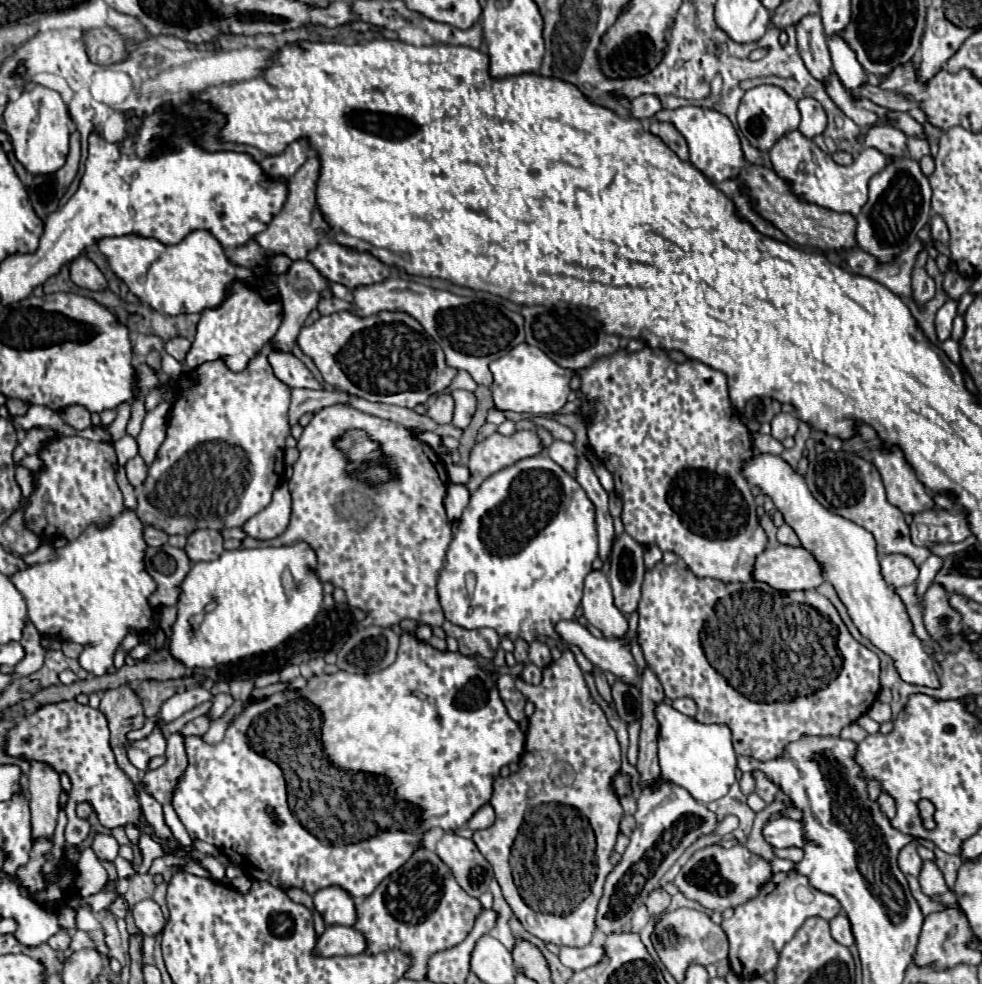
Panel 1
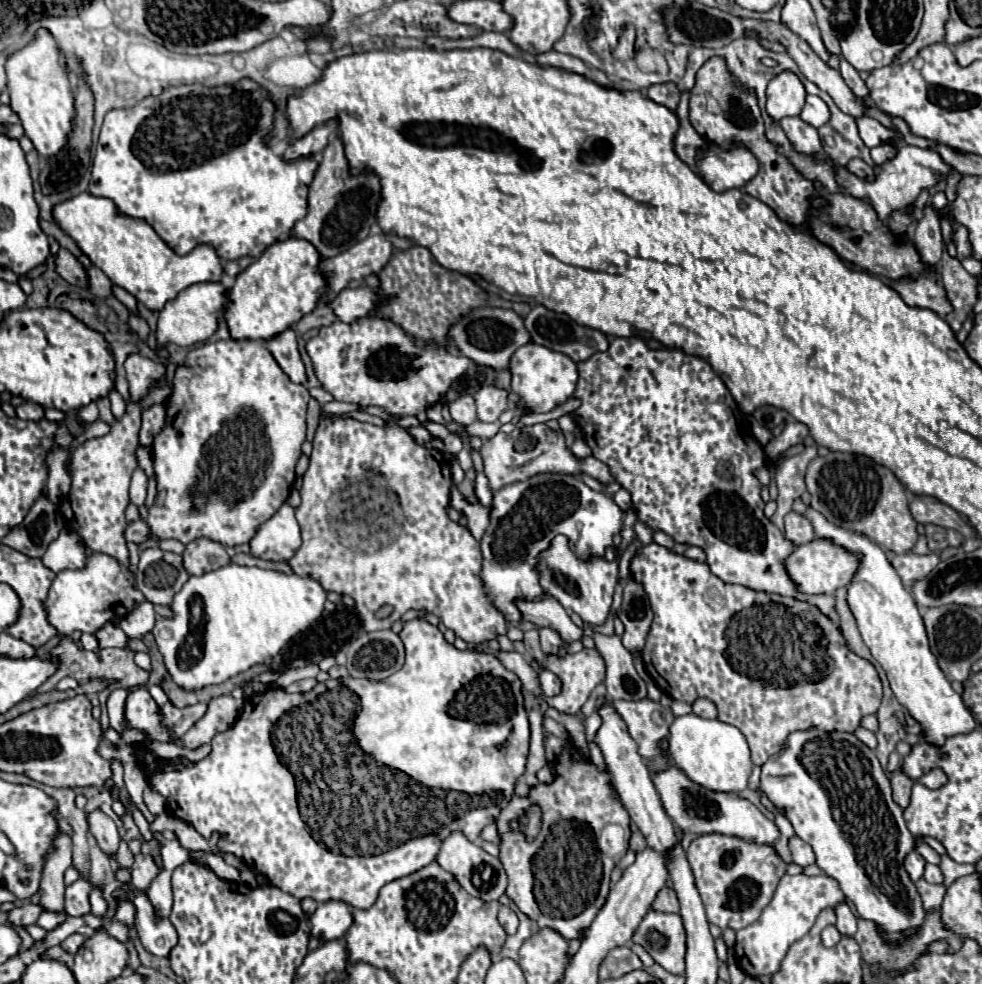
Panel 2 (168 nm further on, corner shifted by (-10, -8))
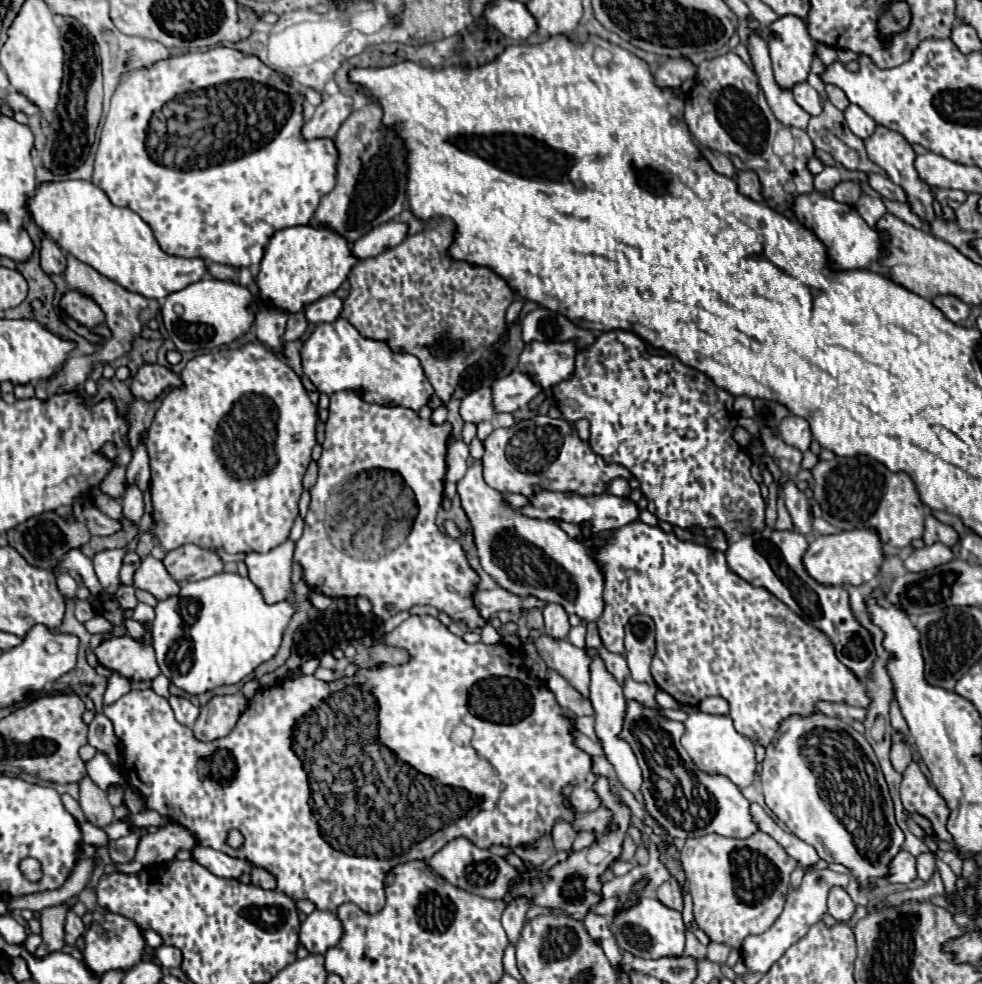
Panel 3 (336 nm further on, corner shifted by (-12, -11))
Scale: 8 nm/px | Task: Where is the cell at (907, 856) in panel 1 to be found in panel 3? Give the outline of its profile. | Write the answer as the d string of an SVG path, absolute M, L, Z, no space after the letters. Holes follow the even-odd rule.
M901 850L901 854L897 854L897 858L893 858L893 862L889 864L889 878L885 878L885 882L909 884L915 878L917 878L915 856L911 856L909 852Z

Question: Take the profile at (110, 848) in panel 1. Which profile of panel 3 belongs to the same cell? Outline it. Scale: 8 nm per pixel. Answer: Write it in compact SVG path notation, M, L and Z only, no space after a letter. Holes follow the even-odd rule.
M81 778L79 782L79 804L89 822L95 826L109 826L113 822L113 806L107 800L107 794L89 778Z

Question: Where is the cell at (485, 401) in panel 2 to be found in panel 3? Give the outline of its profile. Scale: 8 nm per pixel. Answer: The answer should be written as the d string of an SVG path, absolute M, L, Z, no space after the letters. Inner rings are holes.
M513 370L513 374L507 374L493 384L493 404L497 412L515 412L527 408L539 392L541 386L537 386L531 374Z

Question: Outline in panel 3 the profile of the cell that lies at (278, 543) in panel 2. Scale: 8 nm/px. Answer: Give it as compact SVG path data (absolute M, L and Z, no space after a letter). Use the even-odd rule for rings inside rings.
M287 540L267 554L247 554L249 580L261 590L265 602L283 602L293 596L291 590L291 562L295 542Z

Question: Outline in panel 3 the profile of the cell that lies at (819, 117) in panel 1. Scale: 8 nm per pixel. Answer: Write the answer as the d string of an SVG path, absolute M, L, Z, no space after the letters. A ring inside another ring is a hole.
M801 82L801 84L797 84L797 86L793 86L793 88L797 88L795 90L795 102L805 110L805 112L809 112L811 116L817 116L817 114L821 114L821 98L819 98L819 94L807 84L807 82Z

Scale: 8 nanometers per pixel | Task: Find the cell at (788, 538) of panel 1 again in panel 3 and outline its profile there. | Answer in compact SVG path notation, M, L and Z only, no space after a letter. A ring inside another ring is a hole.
M787 480L783 484L783 500L785 506L793 518L795 524L795 532L801 532L805 536L811 534L811 512L809 512L809 502L807 496L795 486L793 480Z

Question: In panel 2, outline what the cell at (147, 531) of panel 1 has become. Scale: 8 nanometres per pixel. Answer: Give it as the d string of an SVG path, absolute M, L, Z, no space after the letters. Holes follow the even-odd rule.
M135 521L135 523L129 523L127 529L125 529L125 539L127 541L133 541L137 545L145 543L147 539L151 539L153 533L149 531L149 525L145 521Z

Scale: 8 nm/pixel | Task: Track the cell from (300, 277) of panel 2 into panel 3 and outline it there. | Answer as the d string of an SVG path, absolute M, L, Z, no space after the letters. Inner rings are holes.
M289 226L279 230L265 248L257 274L259 298L285 312L301 312L305 304L333 294L347 280L349 270L357 262L349 242L345 242L341 234L333 234L329 226Z

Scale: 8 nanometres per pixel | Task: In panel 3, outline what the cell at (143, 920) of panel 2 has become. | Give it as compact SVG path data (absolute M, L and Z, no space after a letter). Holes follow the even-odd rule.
M163 944L161 948L155 950L155 954L157 954L157 960L159 960L159 964L163 968L179 968L181 962L183 962L181 952L177 948L173 948L173 946L165 946Z

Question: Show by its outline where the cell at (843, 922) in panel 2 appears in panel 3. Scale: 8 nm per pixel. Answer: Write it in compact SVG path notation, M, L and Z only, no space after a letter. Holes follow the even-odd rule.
M833 886L833 890L829 890L827 906L829 906L829 914L831 914L837 922L849 920L849 918L853 916L853 912L855 912L853 900L851 900L849 894L845 892L845 888L841 888L841 886Z

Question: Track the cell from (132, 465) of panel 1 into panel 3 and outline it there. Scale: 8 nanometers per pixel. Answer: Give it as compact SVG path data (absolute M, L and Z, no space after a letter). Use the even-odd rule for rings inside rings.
M129 486L125 496L121 498L123 506L123 518L127 518L131 524L137 524L143 516L143 492L137 486Z

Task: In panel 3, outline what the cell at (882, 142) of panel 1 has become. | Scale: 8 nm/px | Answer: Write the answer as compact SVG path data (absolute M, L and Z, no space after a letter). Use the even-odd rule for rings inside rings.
M849 104L843 114L845 114L845 120L847 120L847 124L849 124L849 128L851 128L851 132L853 132L855 136L859 136L859 138L869 138L869 136L873 134L873 130L875 130L877 124L875 124L873 118L869 118L859 106Z

